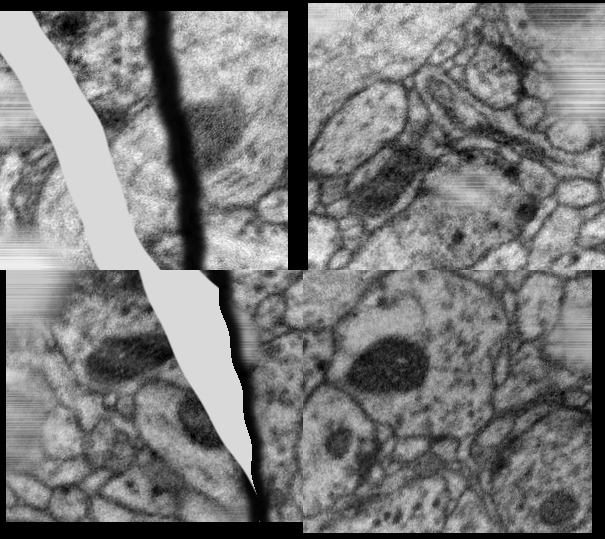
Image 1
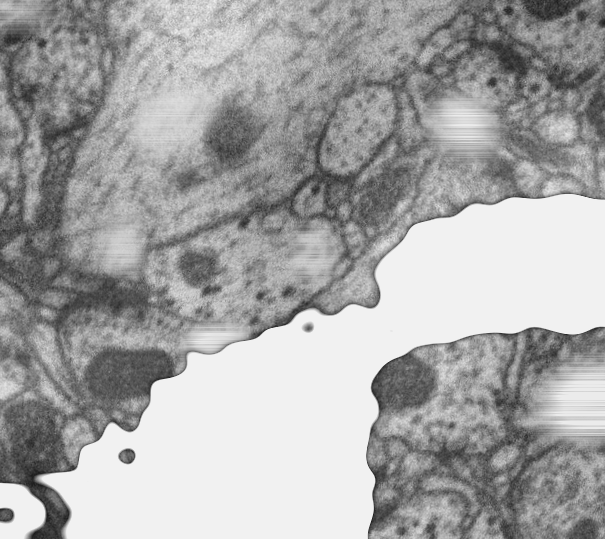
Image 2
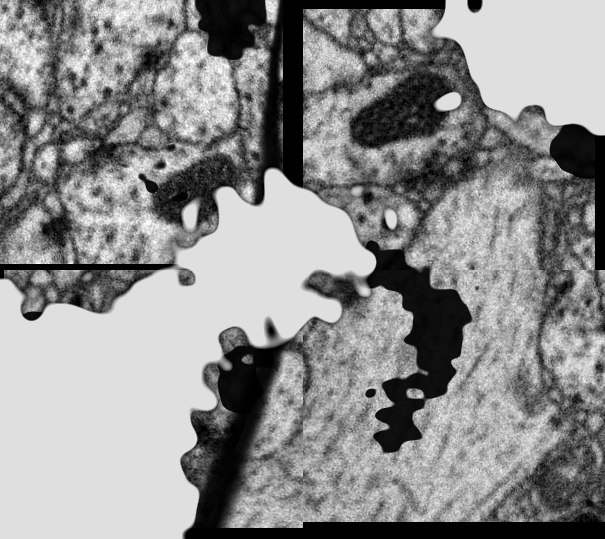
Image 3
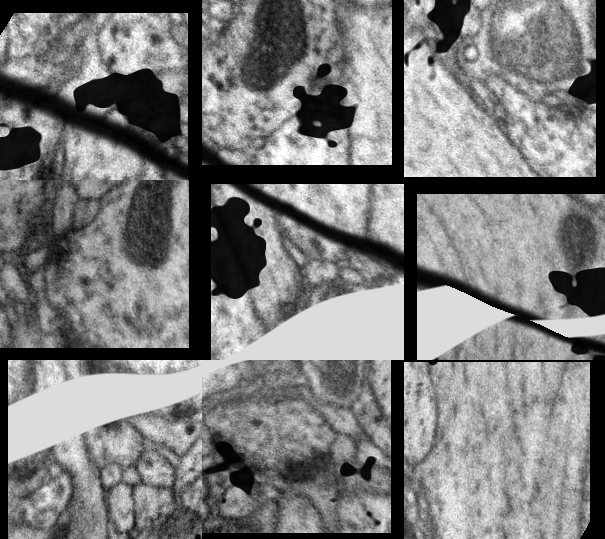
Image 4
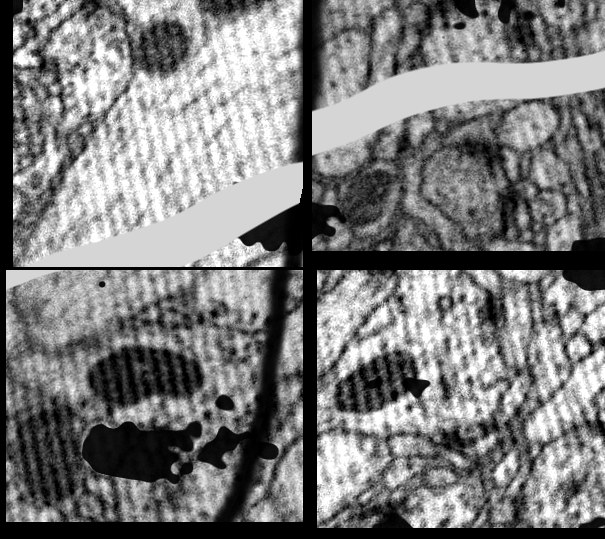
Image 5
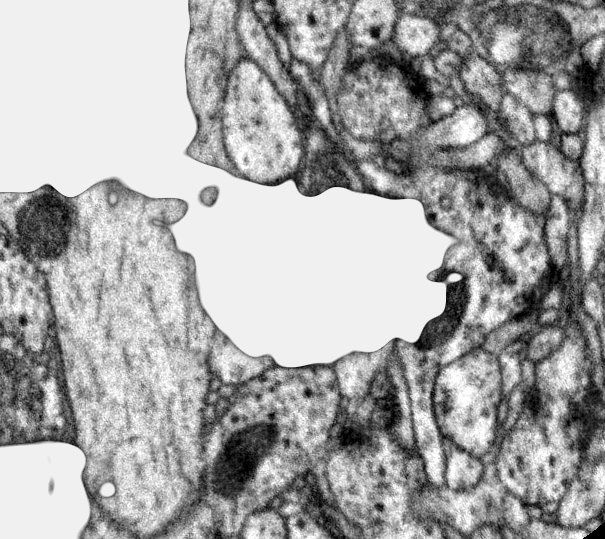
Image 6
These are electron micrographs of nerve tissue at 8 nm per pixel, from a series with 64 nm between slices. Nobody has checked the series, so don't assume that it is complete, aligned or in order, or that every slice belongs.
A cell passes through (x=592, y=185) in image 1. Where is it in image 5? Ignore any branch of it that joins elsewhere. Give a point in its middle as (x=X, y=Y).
(x=548, y=172)

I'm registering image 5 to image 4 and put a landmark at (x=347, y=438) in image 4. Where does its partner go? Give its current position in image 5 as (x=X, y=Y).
(x=421, y=142)

